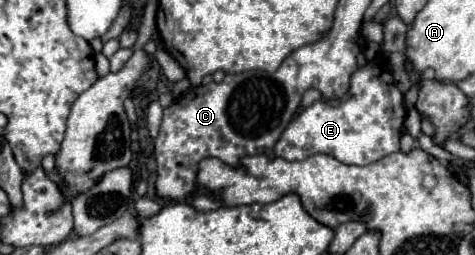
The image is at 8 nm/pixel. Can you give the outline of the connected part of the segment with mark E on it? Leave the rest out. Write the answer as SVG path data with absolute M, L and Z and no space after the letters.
M383 59L357 69L351 77L351 99L339 107L315 101L289 123L275 145L275 155L287 161L307 159L315 153L327 153L347 165L369 165L381 157L399 151L401 127L407 117L403 93L395 87L393 75Z

